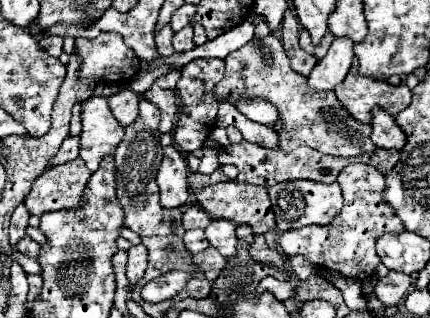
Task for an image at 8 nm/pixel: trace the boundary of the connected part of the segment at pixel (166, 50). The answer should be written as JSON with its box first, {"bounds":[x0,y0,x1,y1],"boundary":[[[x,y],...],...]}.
{"bounds":[155,26,175,56],"boundary":[[[163,26],[161,32],[157,32],[155,44],[157,44],[157,50],[161,56],[171,56],[175,52],[171,46],[171,38],[173,38],[173,30],[169,26]]]}

